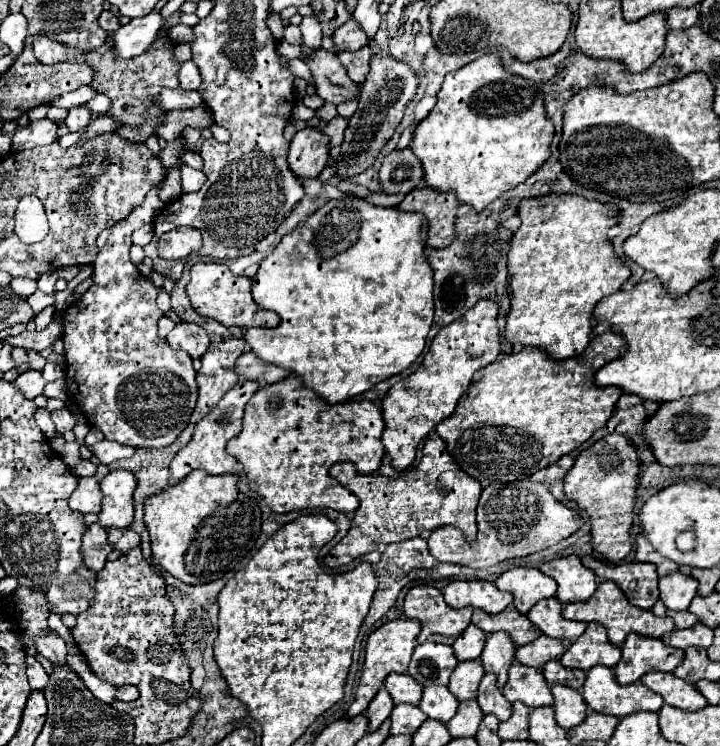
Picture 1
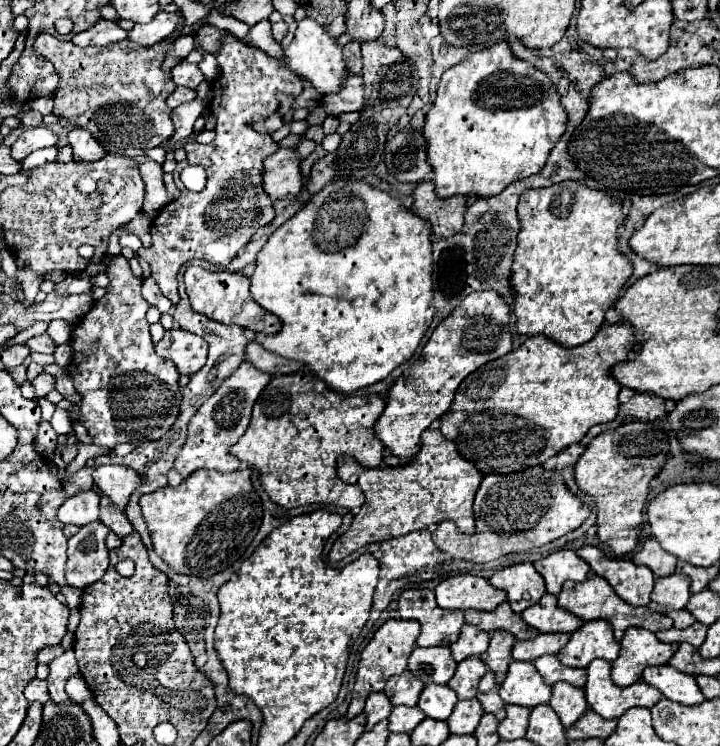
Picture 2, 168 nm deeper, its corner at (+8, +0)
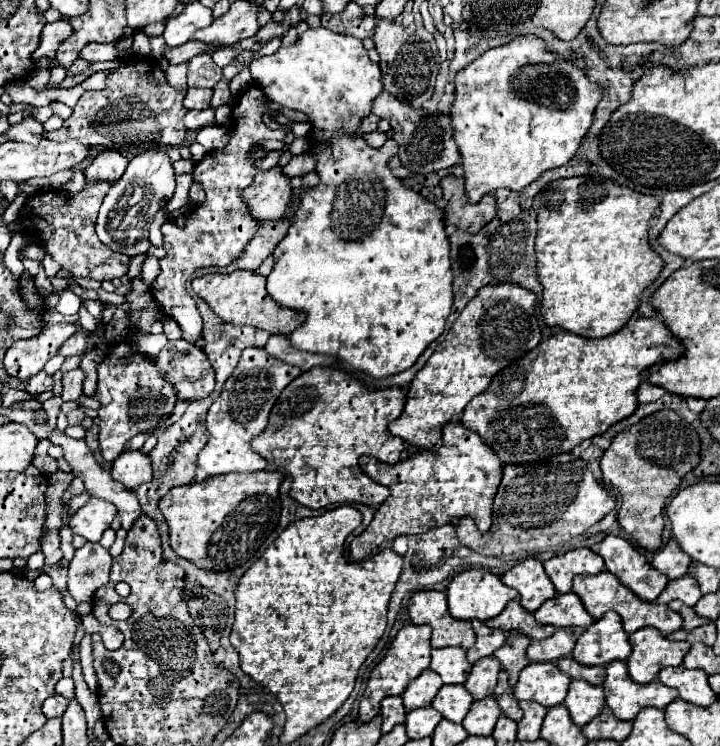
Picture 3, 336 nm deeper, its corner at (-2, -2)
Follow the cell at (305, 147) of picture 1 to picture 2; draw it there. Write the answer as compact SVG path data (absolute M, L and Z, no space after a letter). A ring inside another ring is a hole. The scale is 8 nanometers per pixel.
M280 148L264 160L262 188L272 202L294 200L302 190L300 158L296 150Z

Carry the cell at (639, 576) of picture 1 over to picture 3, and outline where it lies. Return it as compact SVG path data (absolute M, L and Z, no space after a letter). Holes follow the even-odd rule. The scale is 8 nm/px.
M606 536L600 544L594 544L592 550L604 558L606 570L644 602L654 602L668 584L668 578L654 570L632 542L624 538Z

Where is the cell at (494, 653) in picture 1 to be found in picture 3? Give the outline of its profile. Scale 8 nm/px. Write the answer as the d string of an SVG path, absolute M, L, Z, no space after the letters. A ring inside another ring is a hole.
M512 630L506 638L506 642L494 652L494 656L500 660L502 668L508 672L510 676L510 686L514 686L518 682L518 674L524 666L530 664L530 660L526 658L526 648L530 644L530 638Z

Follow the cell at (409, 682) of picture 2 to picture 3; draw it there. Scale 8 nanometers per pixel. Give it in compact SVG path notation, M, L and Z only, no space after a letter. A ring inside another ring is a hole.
M424 670L418 678L414 678L404 694L402 694L402 700L404 700L404 706L408 710L414 710L414 708L422 708L422 706L430 706L436 692L440 690L444 682L440 680L440 676L432 670Z

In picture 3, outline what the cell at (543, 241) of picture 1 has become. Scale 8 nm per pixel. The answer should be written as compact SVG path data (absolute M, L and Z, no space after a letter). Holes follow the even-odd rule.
M598 176L556 180L534 196L538 220L536 272L544 288L540 312L548 326L570 330L582 338L604 338L618 332L630 320L638 308L642 290L658 278L664 266L662 258L648 246L648 220L654 216L656 208L656 198Z

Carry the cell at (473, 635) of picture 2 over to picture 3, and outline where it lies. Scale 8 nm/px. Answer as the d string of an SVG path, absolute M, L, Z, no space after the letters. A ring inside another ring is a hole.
M474 620L472 622L472 628L476 632L476 644L466 652L470 664L474 664L476 660L480 660L484 656L492 656L504 644L504 640L506 640L506 634L502 630L488 628L480 620Z

